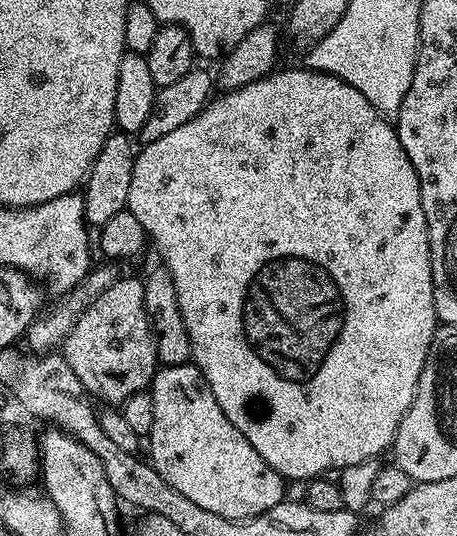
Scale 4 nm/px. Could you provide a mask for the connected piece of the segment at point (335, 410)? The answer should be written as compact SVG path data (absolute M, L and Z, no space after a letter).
M299 67L299 69L282 69L282 70L281 70L281 69L282 69L282 68L279 68L279 69L278 69L278 70L277 70L277 71L275 71L275 72L272 72L272 73L269 73L269 75L267 75L267 77L262 77L262 78L260 78L260 79L259 79L259 80L258 80L258 81L257 81L257 82L256 82L256 83L248 83L248 87L240 87L240 88L239 88L239 89L232 89L232 90L229 90L229 91L226 91L226 92L223 92L223 93L222 93L222 94L221 94L221 95L218 95L218 96L222 96L222 97L218 97L218 96L215 96L215 97L214 97L214 98L213 98L213 100L211 100L211 101L210 101L210 102L209 102L209 104L207 104L207 106L206 106L206 108L205 108L205 109L202 109L202 110L201 110L201 111L200 111L200 112L198 112L198 114L197 114L197 115L196 115L196 116L194 116L194 117L193 117L193 118L192 118L192 119L188 119L188 123L184 123L184 127L176 127L176 131L168 131L168 135L164 135L164 139L156 139L156 140L155 140L155 141L147 141L147 142L145 142L145 144L143 144L143 145L142 145L142 146L141 146L141 148L139 148L139 149L138 149L138 150L137 150L137 153L136 153L136 156L135 156L135 158L134 158L134 166L133 166L133 167L132 167L132 187L128 187L128 203L127 203L127 204L126 204L126 208L127 208L127 209L130 209L130 210L131 210L131 211L132 211L132 215L136 215L136 219L137 219L137 221L139 221L139 223L140 223L140 227L144 227L144 231L145 231L145 232L146 232L146 235L147 235L147 238L148 238L148 241L149 241L149 244L150 244L150 245L151 245L151 246L152 246L152 249L155 249L155 251L156 251L156 252L158 252L158 253L159 253L159 255L160 255L160 256L162 256L162 257L163 257L163 259L164 259L164 260L166 260L166 261L163 261L163 262L164 262L164 268L165 268L165 269L167 269L167 270L168 270L168 272L170 272L170 274L171 274L171 275L172 275L172 283L173 283L173 284L174 284L174 286L175 286L175 287L176 287L176 303L177 303L177 304L178 304L178 306L179 306L179 307L180 307L180 315L181 315L181 316L182 316L182 318L183 318L183 319L184 319L184 327L185 327L185 328L186 328L186 330L187 330L187 331L188 331L188 339L189 339L189 340L190 340L190 355L191 355L191 358L192 358L192 364L194 364L194 365L195 365L195 367L197 367L197 369L198 369L198 370L199 370L199 371L200 371L200 372L202 372L202 374L203 374L203 375L204 375L204 379L205 379L205 380L206 380L206 382L207 382L207 383L208 383L208 387L209 387L209 388L210 388L210 390L211 390L211 391L212 391L212 395L216 395L216 403L220 403L220 411L224 411L224 415L228 415L228 419L229 419L229 420L230 420L230 422L231 422L231 423L232 423L232 427L236 427L236 431L240 431L240 435L244 435L244 439L248 439L248 443L252 443L252 447L253 447L253 448L254 448L254 449L255 449L255 451L256 451L256 452L258 452L258 454L259 454L259 455L260 455L260 459L264 459L264 463L268 463L268 464L269 464L269 465L271 465L271 467L273 467L273 468L274 468L274 470L275 470L275 471L276 471L276 472L277 472L277 473L278 473L278 474L279 474L279 475L281 475L281 477L283 477L283 478L284 478L284 479L289 479L289 480L290 480L290 481L305 481L305 482L307 482L307 481L309 481L309 480L311 480L311 479L313 479L313 478L315 478L315 477L321 477L321 476L323 476L323 475L330 475L330 474L333 474L333 472L332 472L332 471L333 471L333 469L350 469L350 468L352 468L352 467L353 467L353 465L362 465L362 464L364 464L364 463L365 463L365 461L370 461L370 460L372 460L372 459L373 459L373 457L378 457L378 456L380 456L380 455L381 455L381 453L382 453L382 452L384 452L384 451L385 451L385 449L386 449L386 452L387 452L387 450L389 450L389 449L390 449L390 448L391 448L391 446L393 446L393 443L394 443L394 436L395 436L395 435L396 435L396 431L397 431L397 430L398 430L398 428L399 428L399 427L400 427L400 419L404 419L404 415L405 415L405 414L406 414L406 412L407 412L407 411L408 411L408 407L409 407L409 406L410 406L410 404L411 404L411 403L412 403L412 399L413 399L413 398L414 398L414 396L415 396L415 395L416 395L416 387L417 387L417 386L418 386L418 380L419 380L419 379L420 379L420 371L421 371L421 370L422 370L422 368L423 368L423 367L424 367L424 363L425 363L425 362L426 362L426 356L427 356L427 355L428 355L428 351L429 351L429 350L430 350L430 344L431 344L431 343L432 343L432 339L433 339L433 338L434 338L434 330L435 330L435 329L437 329L437 328L439 328L439 325L440 325L440 322L439 322L439 319L438 319L438 316L437 316L437 315L436 315L436 307L435 307L435 306L434 306L434 288L433 288L433 287L432 287L432 259L431 259L431 258L430 258L430 240L429 240L429 239L428 239L428 223L427 223L427 222L426 222L426 216L425 216L425 215L424 215L424 203L423 203L423 202L422 202L422 200L421 200L421 199L420 199L420 183L419 183L419 182L418 182L418 176L417 176L417 175L416 175L416 171L415 171L415 170L414 170L414 168L413 168L413 167L412 167L412 163L411 163L411 162L410 162L410 160L409 160L409 159L408 159L408 155L407 155L407 154L406 154L406 152L405 152L405 151L404 151L404 147L403 147L403 146L402 146L402 144L401 144L401 143L400 143L400 139L399 139L399 138L398 138L398 130L397 130L397 128L395 128L395 126L394 126L394 125L393 125L393 124L391 124L391 122L390 122L390 125L389 125L389 123L388 123L388 122L386 122L386 121L389 121L389 120L387 120L387 118L386 118L386 117L385 117L385 116L383 116L383 114L381 114L381 113L378 113L378 112L377 112L377 111L376 111L376 107L372 107L372 103L368 103L368 99L364 99L364 95L360 95L360 91L356 91L356 87L352 87L352 86L351 86L351 85L349 85L349 84L348 84L348 83L344 83L344 79L340 79L340 78L339 78L339 77L337 77L337 76L336 76L336 75L328 75L328 74L327 74L327 73L318 73L318 72L316 72L316 71L315 71L315 70L314 70L314 69L307 69L307 68L305 68L305 67Z

